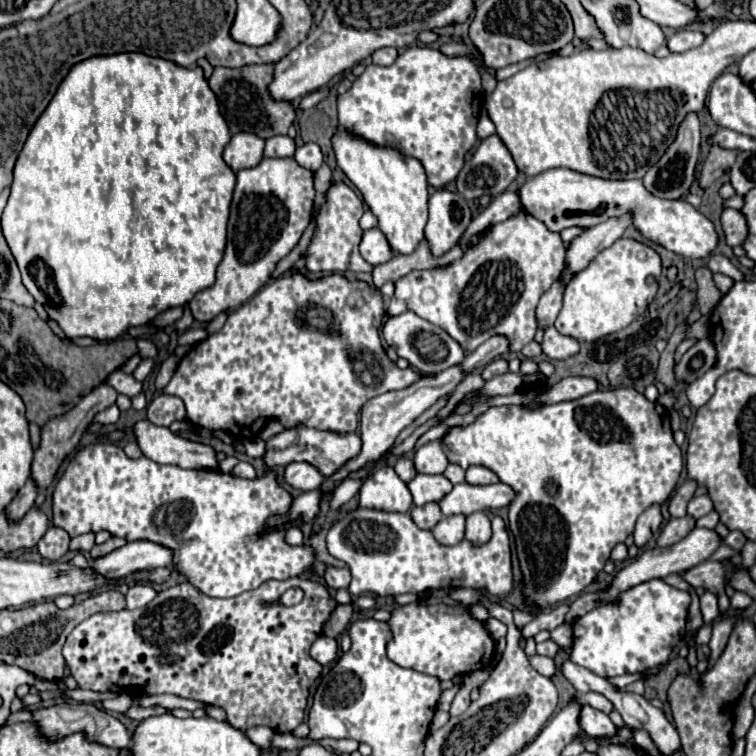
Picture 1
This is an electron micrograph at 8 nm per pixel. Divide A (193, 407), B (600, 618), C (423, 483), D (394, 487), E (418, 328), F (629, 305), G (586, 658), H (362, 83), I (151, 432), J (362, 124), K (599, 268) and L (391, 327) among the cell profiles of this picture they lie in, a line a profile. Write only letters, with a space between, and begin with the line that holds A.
A
B G
C
D
E L
F K
H J
I

